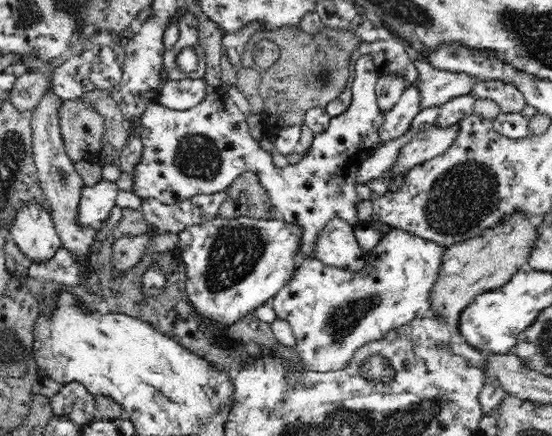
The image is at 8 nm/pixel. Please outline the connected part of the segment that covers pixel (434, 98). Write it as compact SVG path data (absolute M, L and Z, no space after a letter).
M423 59L415 60L414 67L418 70L421 109L441 107L451 98L469 95L473 85L481 80L467 73L433 68Z

